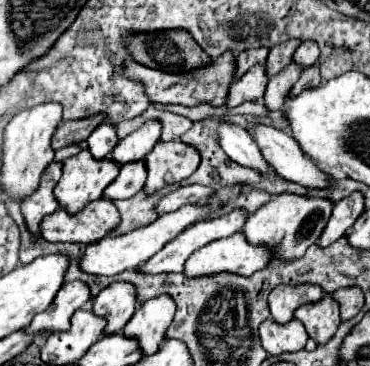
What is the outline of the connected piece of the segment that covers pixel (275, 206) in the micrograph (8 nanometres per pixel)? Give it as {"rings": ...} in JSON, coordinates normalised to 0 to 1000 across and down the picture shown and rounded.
{"rings":[[[773,527],[730,544],[692,582],[681,582],[654,620],[654,637],[665,642],[665,658],[676,669],[730,675],[741,691],[735,697],[741,713],[795,713],[811,708],[827,691],[827,680],[865,653],[865,637],[881,620],[892,582],[897,582],[897,555],[886,544],[811,538]]]}

